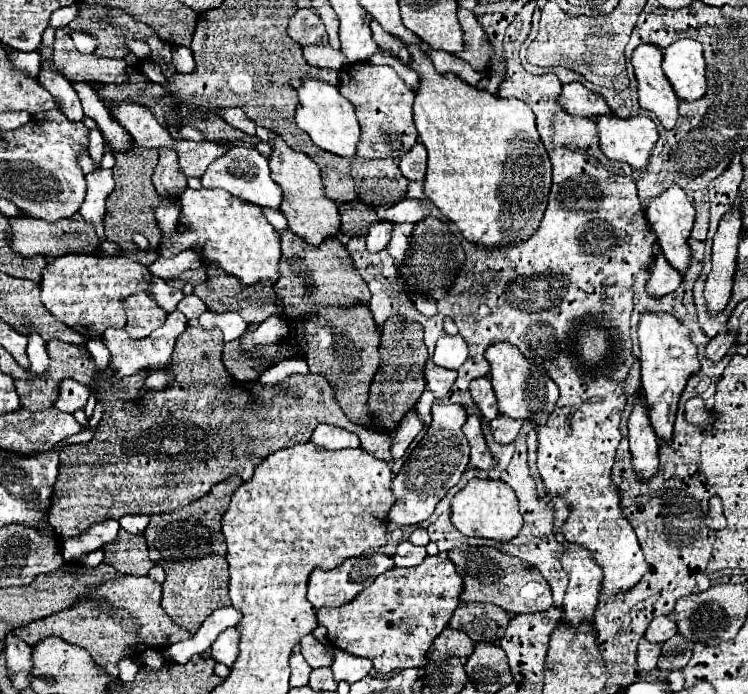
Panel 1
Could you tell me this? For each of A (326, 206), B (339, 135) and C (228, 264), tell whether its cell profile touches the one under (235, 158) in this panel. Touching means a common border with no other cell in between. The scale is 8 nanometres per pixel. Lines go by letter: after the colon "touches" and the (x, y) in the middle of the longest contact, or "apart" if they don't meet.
A: touches (276, 183)
B: apart
C: touches (233, 195)

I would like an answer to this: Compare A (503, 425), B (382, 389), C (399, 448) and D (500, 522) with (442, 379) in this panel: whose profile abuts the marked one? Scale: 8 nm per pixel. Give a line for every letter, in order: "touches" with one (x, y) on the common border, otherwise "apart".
A: apart
B: touches (424, 375)
C: apart
D: apart

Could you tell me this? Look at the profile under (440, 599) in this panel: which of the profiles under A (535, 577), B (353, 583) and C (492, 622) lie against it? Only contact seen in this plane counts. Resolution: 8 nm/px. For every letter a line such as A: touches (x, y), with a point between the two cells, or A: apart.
A: touches (457, 573)
B: touches (357, 594)
C: touches (452, 613)

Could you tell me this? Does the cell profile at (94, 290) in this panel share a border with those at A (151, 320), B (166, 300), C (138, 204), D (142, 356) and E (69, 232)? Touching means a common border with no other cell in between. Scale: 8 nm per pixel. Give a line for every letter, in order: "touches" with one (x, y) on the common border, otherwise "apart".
A: touches (124, 309)
B: touches (148, 281)
C: touches (134, 259)
D: touches (109, 328)
E: touches (74, 252)

